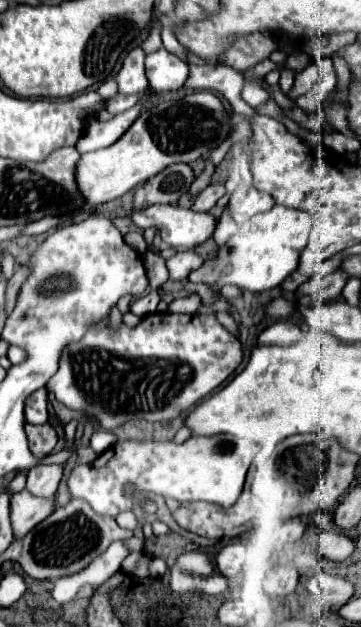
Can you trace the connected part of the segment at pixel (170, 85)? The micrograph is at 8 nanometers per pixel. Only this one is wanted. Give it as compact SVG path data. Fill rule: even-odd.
M162 47L146 57L146 77L152 89L180 89L188 77L188 65Z

